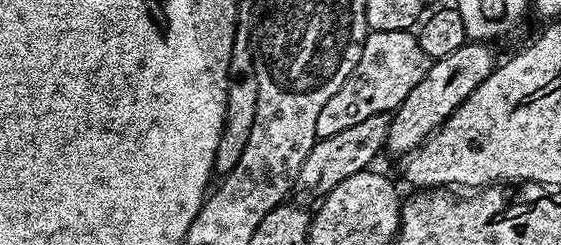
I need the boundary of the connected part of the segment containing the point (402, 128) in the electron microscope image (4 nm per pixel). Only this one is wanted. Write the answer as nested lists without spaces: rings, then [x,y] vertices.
[[[468,40],[456,52],[443,58],[433,59],[420,84],[404,96],[404,100],[393,111],[386,137],[386,150],[389,153],[409,156],[468,100],[468,96],[493,72],[496,59],[487,43]]]

